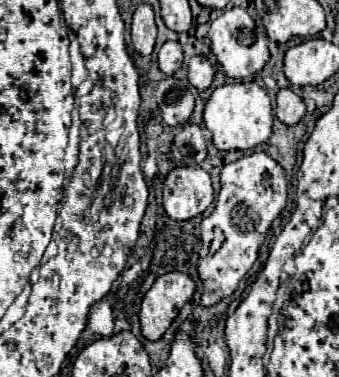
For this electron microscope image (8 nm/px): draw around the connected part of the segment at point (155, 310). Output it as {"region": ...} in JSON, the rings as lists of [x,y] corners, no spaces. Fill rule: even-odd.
{"region":[[[169,272],[159,276],[143,296],[139,312],[141,334],[147,340],[159,340],[177,318],[181,308],[191,302],[193,294],[195,282],[189,278],[189,274]]]}

